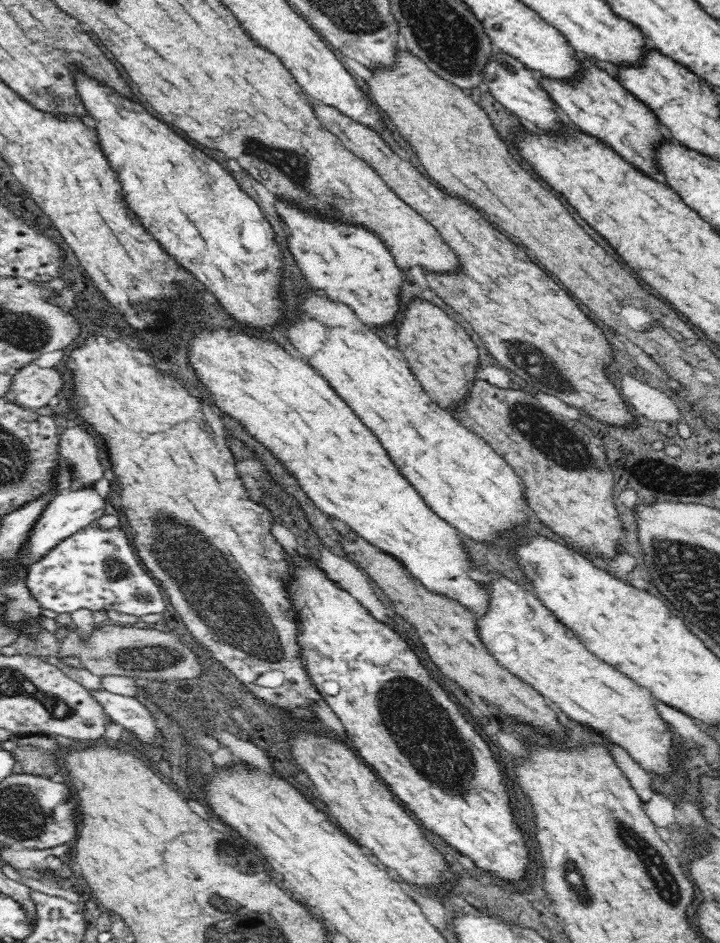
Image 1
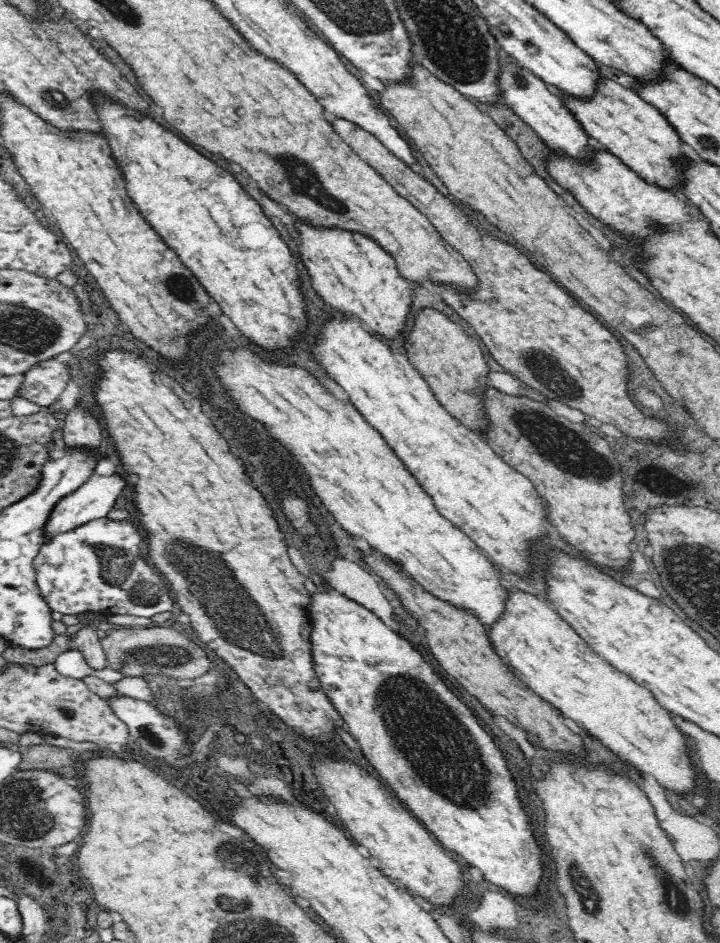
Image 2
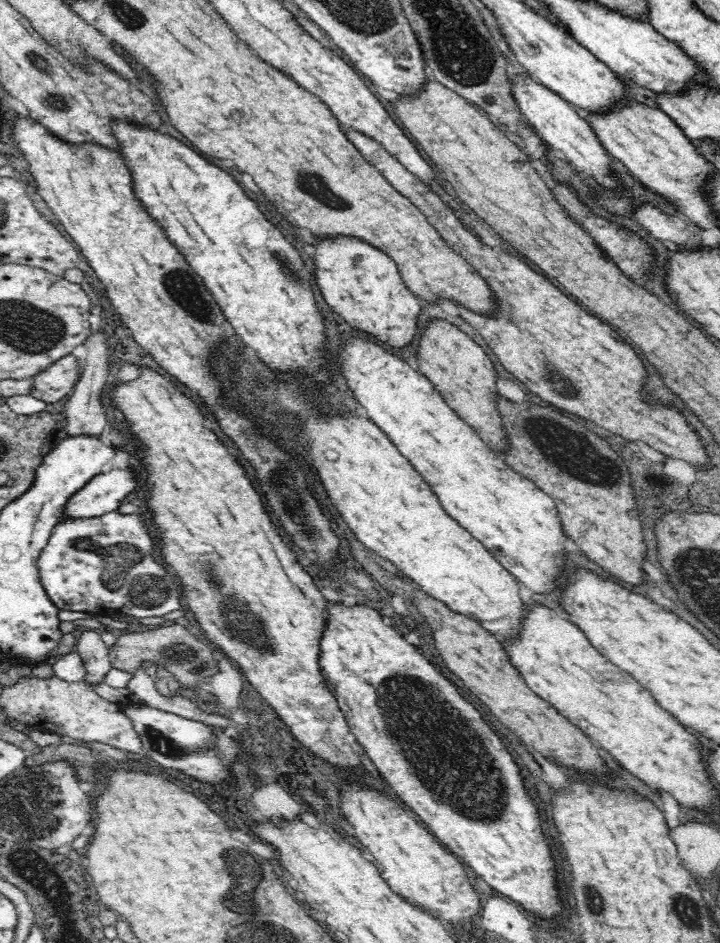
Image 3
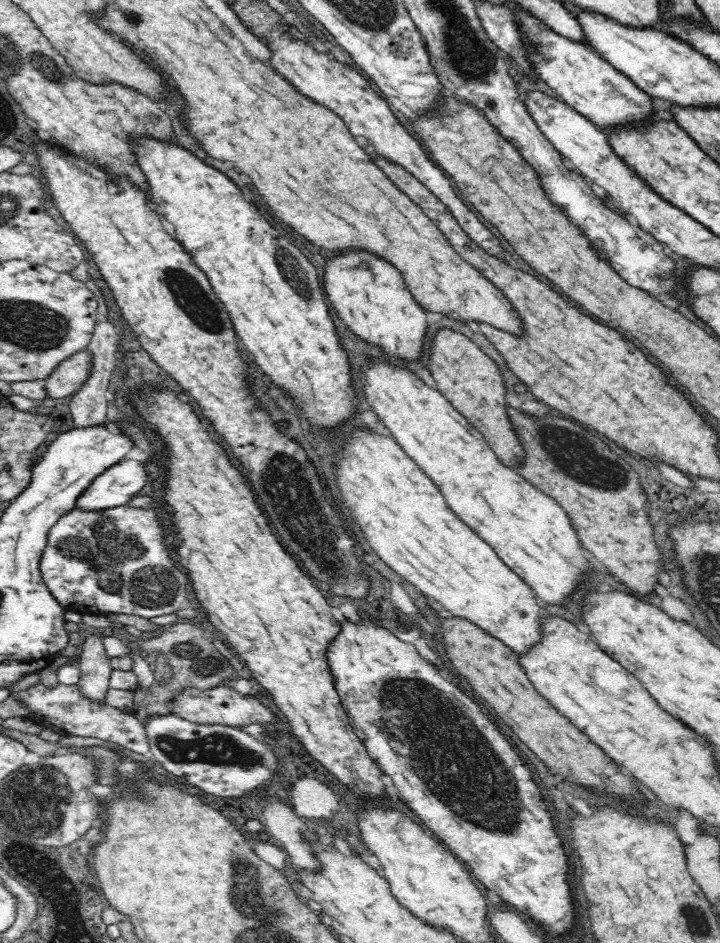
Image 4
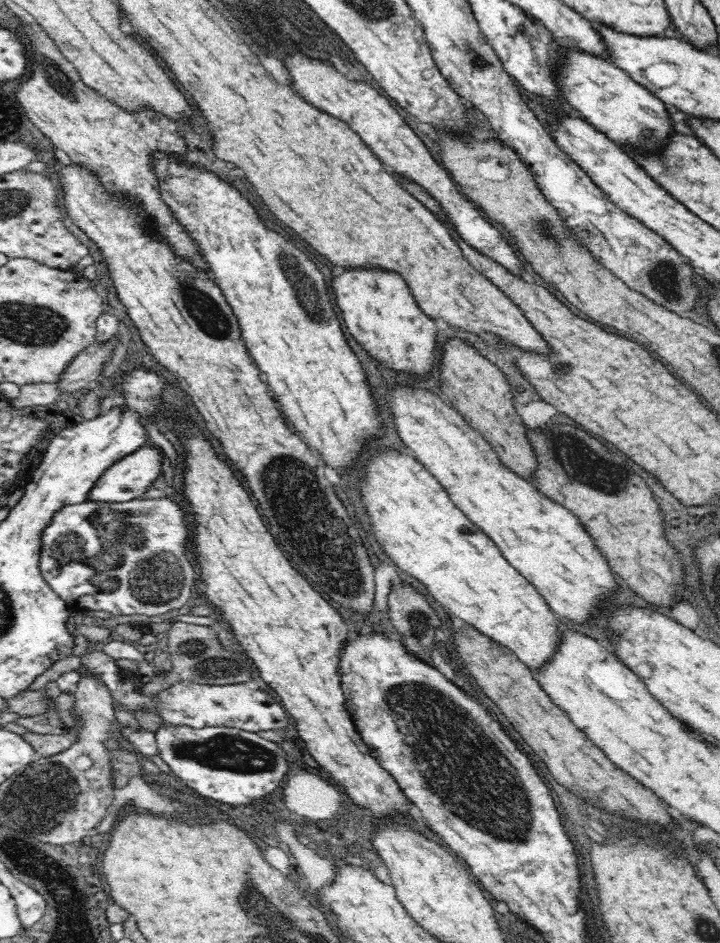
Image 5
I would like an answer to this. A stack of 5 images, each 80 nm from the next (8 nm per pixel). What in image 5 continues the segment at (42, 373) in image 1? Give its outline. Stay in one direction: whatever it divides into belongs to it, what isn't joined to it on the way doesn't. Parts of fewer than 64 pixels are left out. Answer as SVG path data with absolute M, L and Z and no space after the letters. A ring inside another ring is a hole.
M117 342L100 345L93 343L79 352L66 366L59 380L54 382L60 392L74 392L80 388L89 389L98 381L107 360L112 358L112 350Z

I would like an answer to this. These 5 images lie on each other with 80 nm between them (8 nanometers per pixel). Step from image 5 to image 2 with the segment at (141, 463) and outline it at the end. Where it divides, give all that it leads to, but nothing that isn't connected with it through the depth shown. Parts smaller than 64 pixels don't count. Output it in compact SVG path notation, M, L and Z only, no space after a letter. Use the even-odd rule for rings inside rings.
M93 473L86 482L83 482L74 492L66 494L64 498L60 498L46 520L44 526L44 542L52 540L57 534L62 534L74 530L77 526L82 526L84 523L104 518L108 512L117 506L116 500L124 496L126 490L126 482L119 475L100 476Z

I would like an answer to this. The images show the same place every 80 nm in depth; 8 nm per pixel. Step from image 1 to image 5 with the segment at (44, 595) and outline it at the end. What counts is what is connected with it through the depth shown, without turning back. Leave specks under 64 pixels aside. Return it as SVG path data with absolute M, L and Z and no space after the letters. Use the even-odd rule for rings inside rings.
M158 498L156 500L134 499L128 502L119 503L92 503L88 501L80 504L65 506L56 512L50 524L44 529L42 535L41 557L39 558L39 569L43 574L44 581L48 586L66 602L72 614L75 612L87 612L90 610L104 610L113 615L124 614L144 614L144 616L158 616L165 612L170 612L174 608L186 605L194 593L194 566L188 560L188 550L190 550L190 523L186 522L186 513L182 511L180 503L168 498Z

